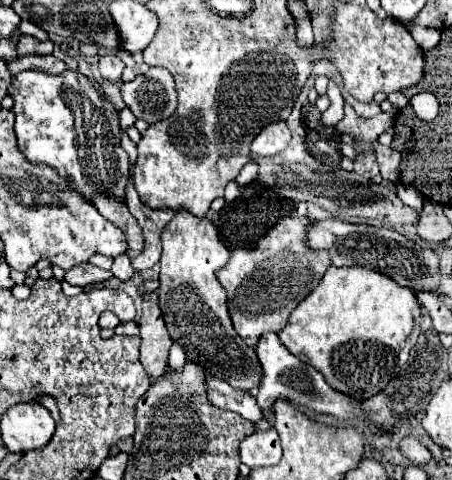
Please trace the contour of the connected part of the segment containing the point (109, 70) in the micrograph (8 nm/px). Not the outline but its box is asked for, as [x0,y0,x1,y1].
[97,53,125,83]

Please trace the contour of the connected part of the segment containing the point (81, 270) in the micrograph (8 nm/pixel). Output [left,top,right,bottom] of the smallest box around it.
[65,263,113,287]

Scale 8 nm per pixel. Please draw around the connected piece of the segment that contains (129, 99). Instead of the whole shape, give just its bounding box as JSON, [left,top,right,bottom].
[121,67,177,123]

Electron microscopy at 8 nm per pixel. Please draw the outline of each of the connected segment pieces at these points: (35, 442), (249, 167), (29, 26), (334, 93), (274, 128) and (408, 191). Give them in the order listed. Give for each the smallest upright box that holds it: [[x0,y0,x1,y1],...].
[[1,403,55,453],[237,161,259,187],[19,21,49,41],[323,79,343,125],[251,121,291,157],[395,181,423,211]]

